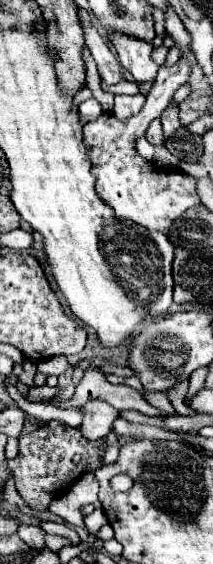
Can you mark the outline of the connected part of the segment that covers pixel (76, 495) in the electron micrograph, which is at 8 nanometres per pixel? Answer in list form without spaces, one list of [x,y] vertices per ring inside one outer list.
[[[87,472],[71,486],[67,494],[55,498],[49,504],[49,510],[73,526],[83,526],[81,508],[97,500],[97,490],[99,490],[99,484],[95,482],[95,476]]]

